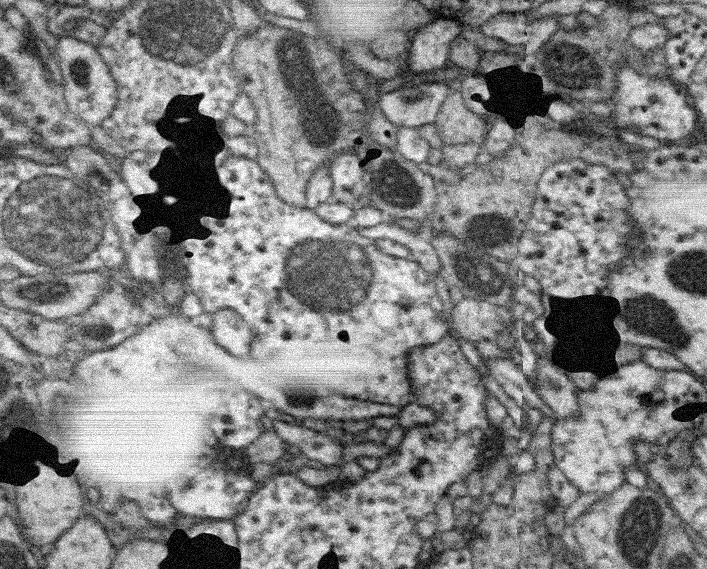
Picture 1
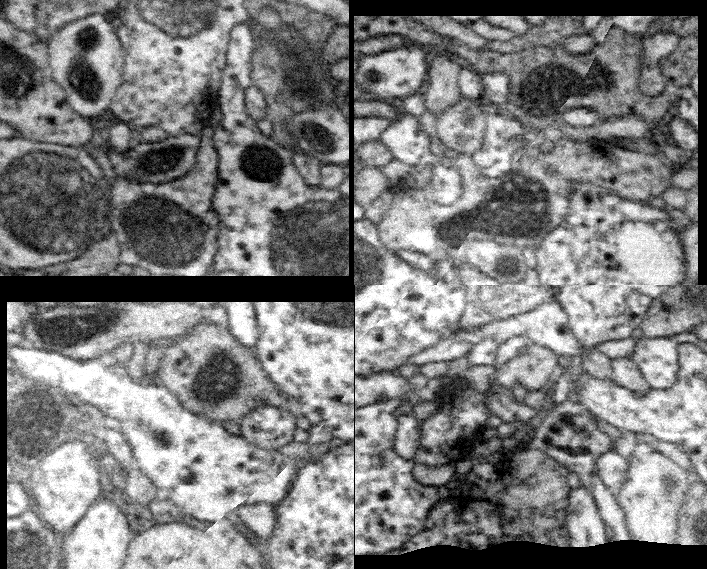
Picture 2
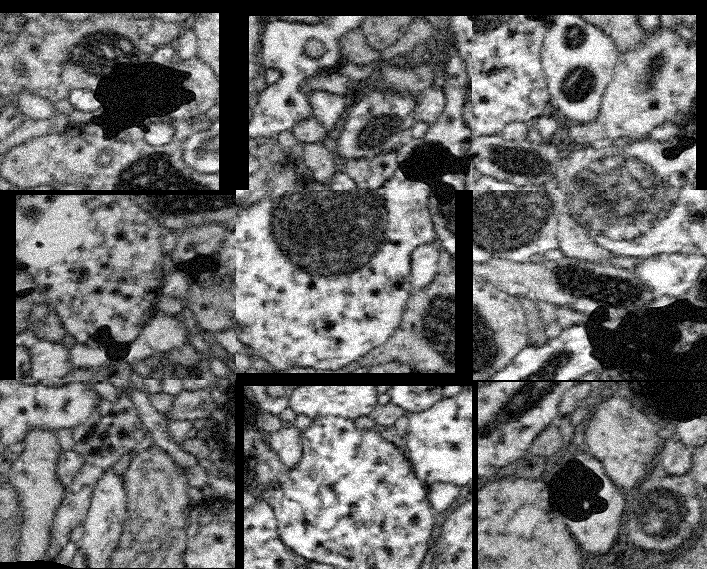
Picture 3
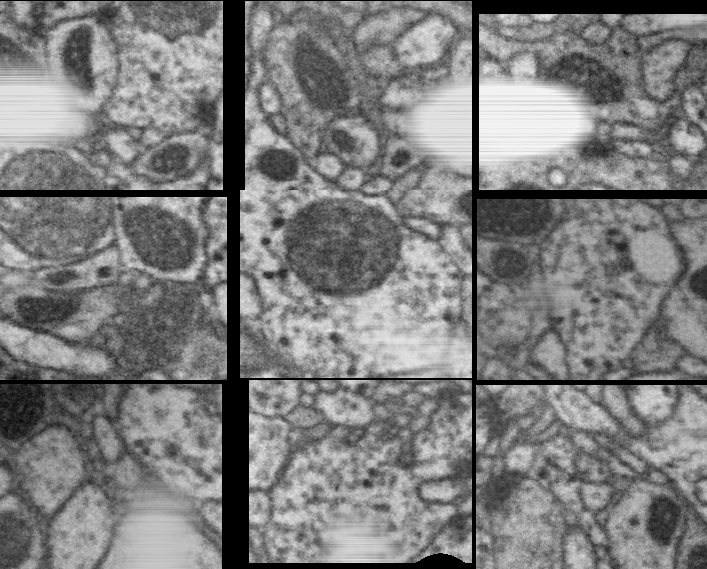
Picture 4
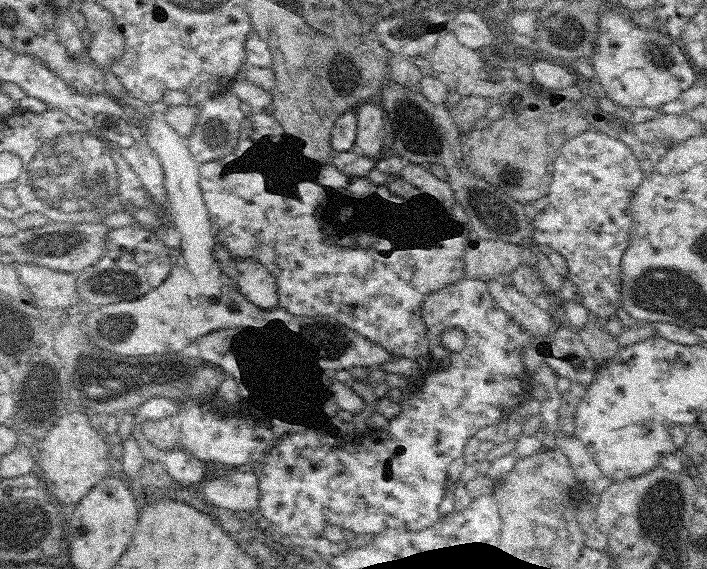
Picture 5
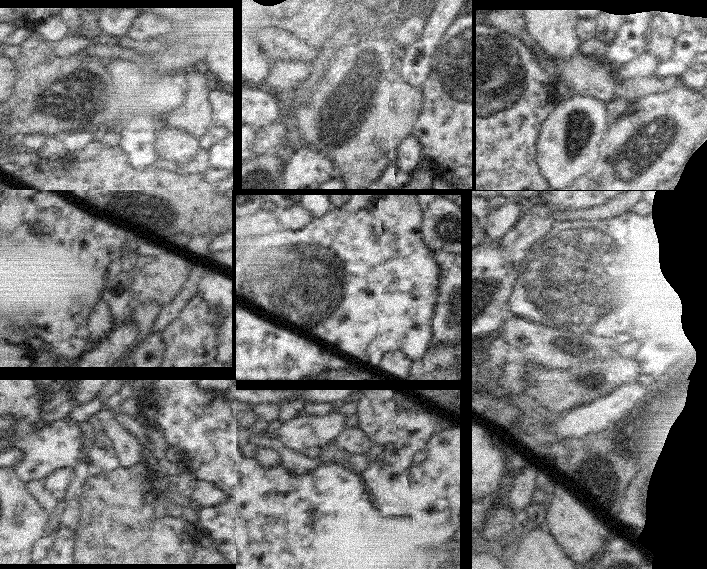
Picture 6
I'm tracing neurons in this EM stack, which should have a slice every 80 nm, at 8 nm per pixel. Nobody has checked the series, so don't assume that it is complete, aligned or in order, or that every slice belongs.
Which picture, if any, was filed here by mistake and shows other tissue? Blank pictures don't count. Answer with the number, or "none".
none

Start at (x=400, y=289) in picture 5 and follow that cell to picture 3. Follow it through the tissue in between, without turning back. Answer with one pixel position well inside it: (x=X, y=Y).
(x=316, y=276)

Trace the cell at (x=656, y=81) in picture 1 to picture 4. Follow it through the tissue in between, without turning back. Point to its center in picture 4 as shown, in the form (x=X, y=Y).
(x=683, y=137)

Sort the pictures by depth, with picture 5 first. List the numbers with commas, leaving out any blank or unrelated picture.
5, 1, 6, 4, 2, 3

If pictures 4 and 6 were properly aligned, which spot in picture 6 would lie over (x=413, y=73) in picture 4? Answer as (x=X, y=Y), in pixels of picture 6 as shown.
(x=256, y=97)

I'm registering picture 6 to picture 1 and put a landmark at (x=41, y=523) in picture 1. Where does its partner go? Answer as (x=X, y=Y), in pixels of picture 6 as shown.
(x=588, y=547)

